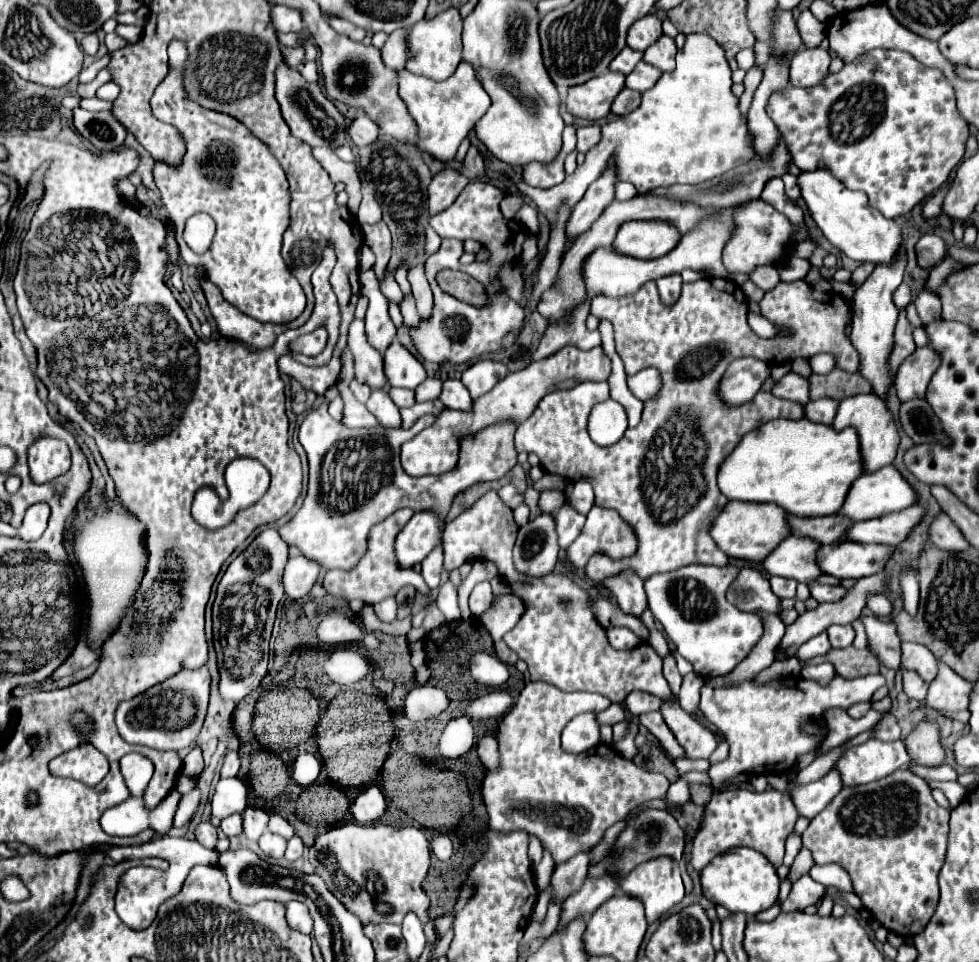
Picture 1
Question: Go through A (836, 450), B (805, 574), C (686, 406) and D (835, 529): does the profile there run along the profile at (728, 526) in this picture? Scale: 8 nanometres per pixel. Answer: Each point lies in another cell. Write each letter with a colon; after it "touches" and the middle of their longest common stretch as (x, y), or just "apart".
A: touches (761, 502)
B: touches (774, 547)
C: touches (711, 536)
D: touches (787, 524)

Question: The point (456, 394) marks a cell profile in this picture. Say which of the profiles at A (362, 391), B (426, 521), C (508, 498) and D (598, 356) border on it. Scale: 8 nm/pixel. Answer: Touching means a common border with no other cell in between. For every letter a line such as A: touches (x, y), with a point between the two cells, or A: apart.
A: apart
B: apart
C: apart
D: touches (461, 410)

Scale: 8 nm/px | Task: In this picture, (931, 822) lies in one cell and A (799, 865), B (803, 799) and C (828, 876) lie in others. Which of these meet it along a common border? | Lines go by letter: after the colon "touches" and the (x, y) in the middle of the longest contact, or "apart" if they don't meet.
A: touches (810, 852)
B: touches (827, 804)
C: touches (843, 869)

